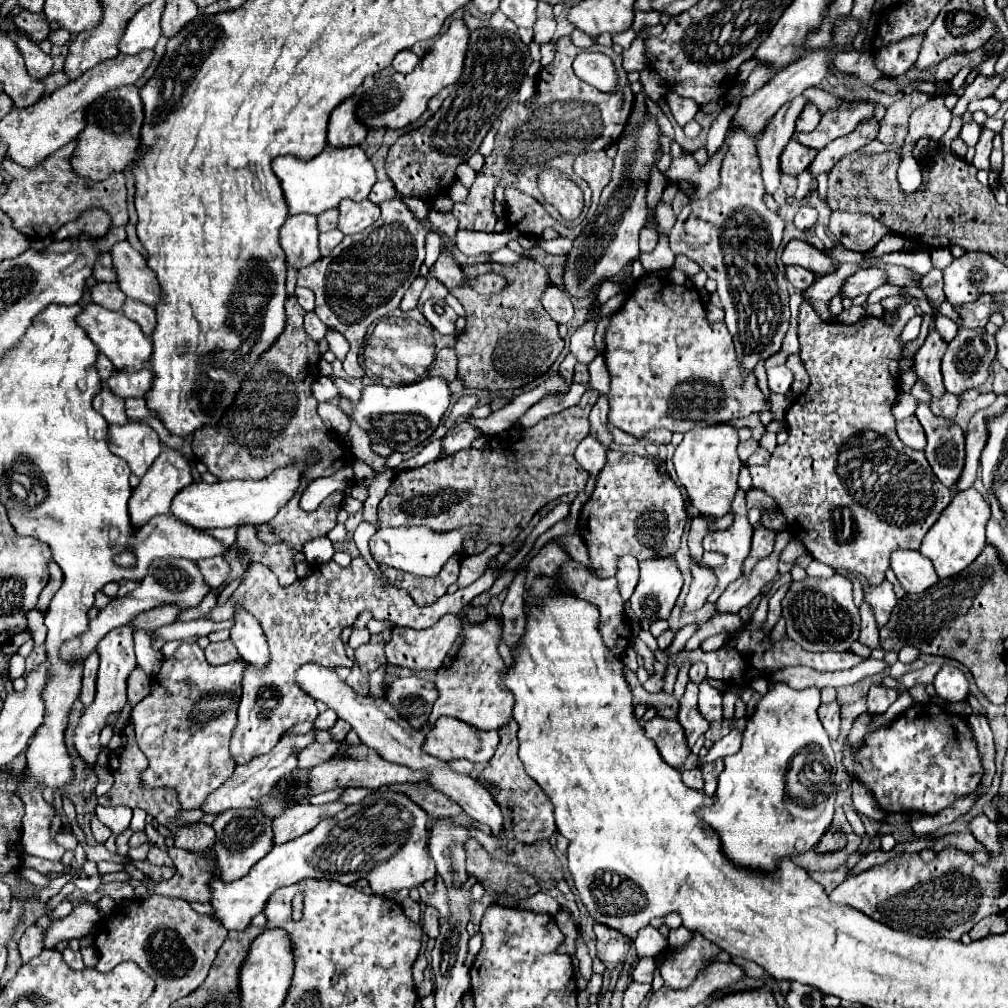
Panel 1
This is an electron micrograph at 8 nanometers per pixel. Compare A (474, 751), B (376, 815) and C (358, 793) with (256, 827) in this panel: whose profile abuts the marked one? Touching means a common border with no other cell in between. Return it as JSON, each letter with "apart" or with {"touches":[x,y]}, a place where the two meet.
{"A":"apart","B":{"touches":[250,868]},"C":"apart"}

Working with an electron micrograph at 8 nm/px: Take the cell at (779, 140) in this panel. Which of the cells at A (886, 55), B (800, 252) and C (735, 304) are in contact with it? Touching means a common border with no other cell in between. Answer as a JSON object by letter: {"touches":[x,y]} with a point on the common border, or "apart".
{"A":"apart","B":"apart","C":{"touches":[759,137]}}

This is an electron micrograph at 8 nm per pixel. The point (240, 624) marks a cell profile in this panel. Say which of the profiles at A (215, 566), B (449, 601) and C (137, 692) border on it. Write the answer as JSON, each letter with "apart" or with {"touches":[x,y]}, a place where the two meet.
{"A":"apart","B":{"touches":[264,635]},"C":"apart"}

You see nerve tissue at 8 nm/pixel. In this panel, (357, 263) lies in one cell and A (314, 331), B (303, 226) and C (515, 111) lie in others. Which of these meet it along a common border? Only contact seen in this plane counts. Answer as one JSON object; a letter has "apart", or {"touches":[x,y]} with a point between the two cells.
{"A":{"touches":[321,320]},"B":{"touches":[310,264]},"C":{"touches":[455,217]}}

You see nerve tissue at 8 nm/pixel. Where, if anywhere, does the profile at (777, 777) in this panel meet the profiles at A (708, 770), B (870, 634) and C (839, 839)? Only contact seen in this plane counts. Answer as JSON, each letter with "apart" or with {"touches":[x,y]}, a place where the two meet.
{"A":{"touches":[718,776]},"B":"apart","C":{"touches":[823,835]}}

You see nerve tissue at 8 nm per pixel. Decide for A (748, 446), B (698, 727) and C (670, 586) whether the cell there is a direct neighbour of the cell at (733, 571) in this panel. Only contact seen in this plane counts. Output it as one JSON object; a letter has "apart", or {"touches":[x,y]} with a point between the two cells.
{"A":"apart","B":"apart","C":"apart"}

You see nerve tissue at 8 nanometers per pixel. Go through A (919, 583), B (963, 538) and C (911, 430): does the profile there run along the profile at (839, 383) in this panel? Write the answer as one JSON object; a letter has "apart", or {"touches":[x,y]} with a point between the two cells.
{"A":{"touches":[899,549]},"B":{"touches":[936,520]},"C":{"touches":[903,442]}}

